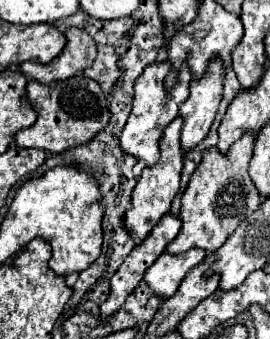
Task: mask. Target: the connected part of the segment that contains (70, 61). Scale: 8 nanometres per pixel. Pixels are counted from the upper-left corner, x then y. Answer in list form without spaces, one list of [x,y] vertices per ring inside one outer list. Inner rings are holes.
[[[68,28],[66,30],[66,48],[60,56],[56,56],[48,64],[36,64],[36,62],[22,62],[20,70],[36,82],[48,84],[66,80],[78,72],[84,72],[94,58],[96,58],[96,42],[92,36],[88,36],[82,28]]]

